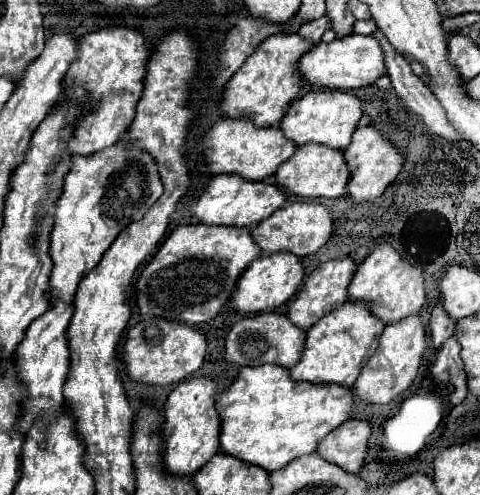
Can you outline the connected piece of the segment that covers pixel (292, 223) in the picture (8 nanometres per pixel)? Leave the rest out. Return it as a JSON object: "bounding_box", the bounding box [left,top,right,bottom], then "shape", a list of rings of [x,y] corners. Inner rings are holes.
{"bounding_box":[251,202,333,256],"shape":[[[293,202],[279,210],[275,210],[269,218],[259,222],[255,228],[251,228],[253,240],[259,244],[259,248],[265,254],[273,254],[279,250],[295,252],[297,256],[307,256],[317,252],[333,232],[333,218],[331,212],[319,204],[319,202]]]}

